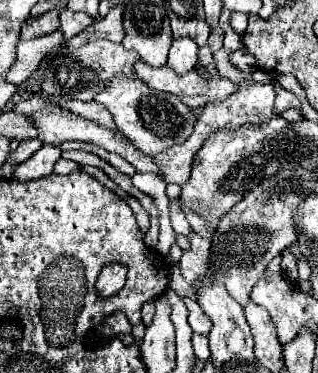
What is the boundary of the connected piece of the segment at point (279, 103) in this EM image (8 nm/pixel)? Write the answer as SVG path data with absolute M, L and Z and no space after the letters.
M275 83L275 89L277 89L277 101L275 101L275 111L277 111L277 113L283 113L285 109L289 109L289 107L293 107L293 105L299 105L297 95L281 89L277 83Z

